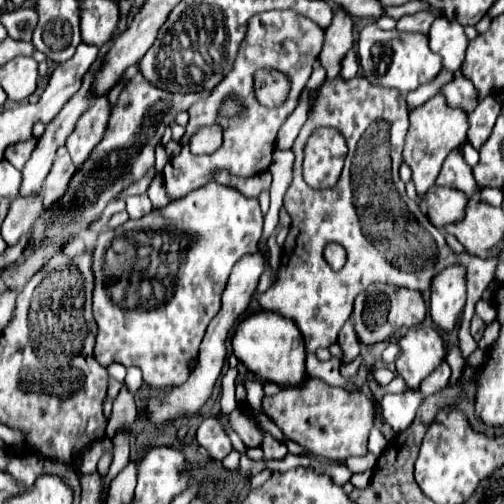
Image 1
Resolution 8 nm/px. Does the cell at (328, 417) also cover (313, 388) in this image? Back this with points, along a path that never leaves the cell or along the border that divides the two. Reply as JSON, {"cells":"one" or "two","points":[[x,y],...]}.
{"cells":"one","points":[[324,401]]}

